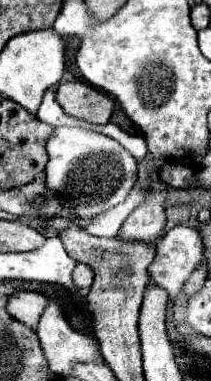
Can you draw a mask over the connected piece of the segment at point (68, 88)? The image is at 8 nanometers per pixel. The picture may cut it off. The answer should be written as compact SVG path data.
M82 81L60 83L56 91L56 101L68 115L98 125L108 123L114 111L114 99L110 95Z

